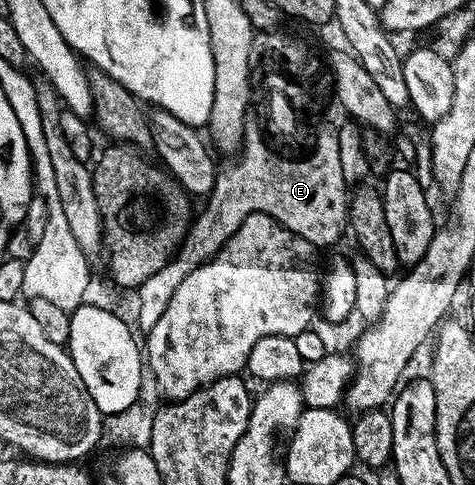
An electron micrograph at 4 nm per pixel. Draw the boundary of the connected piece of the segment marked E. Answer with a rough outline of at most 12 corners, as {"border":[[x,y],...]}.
{"border":[[335,126],[308,163],[244,127],[233,167],[150,281],[141,332],[174,289],[257,211],[324,249],[346,231],[350,187]]}

